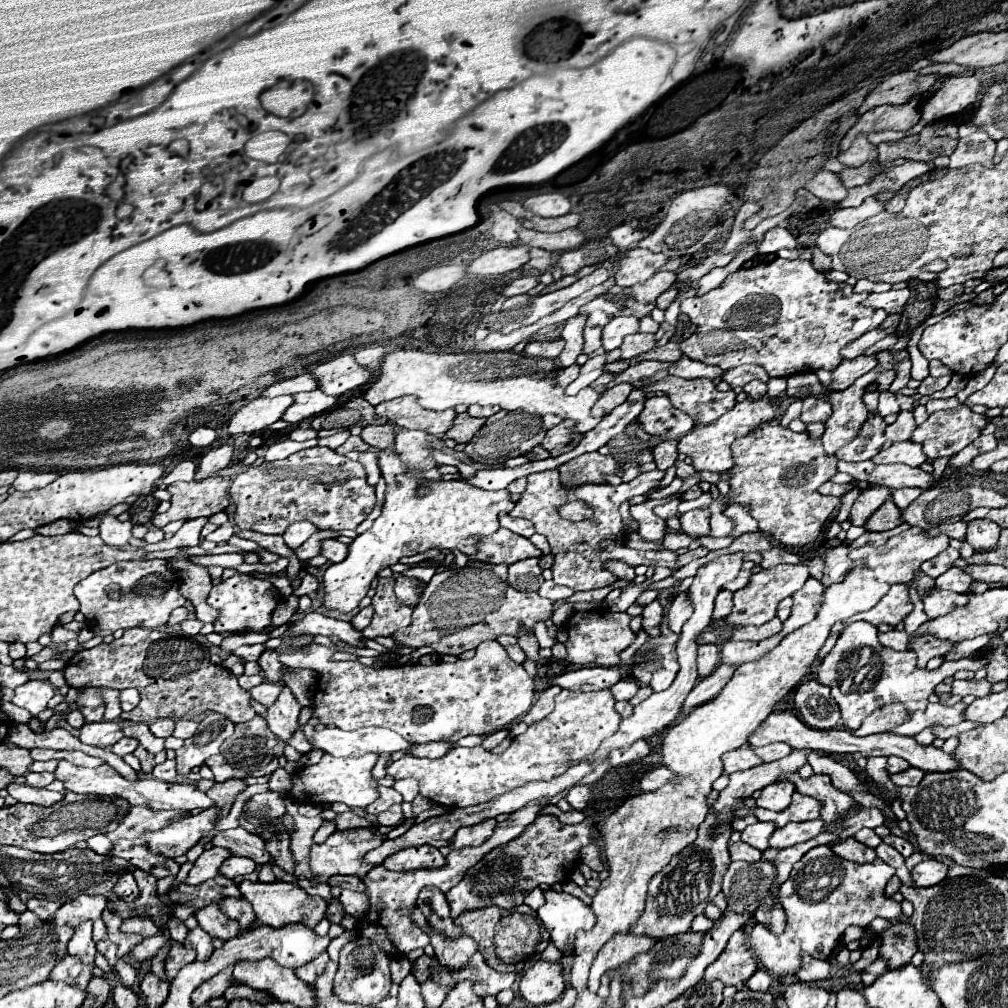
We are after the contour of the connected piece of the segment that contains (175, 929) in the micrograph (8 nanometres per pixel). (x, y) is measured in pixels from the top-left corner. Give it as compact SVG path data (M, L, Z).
M170 917L170 921L168 921L168 931L170 931L170 937L174 941L178 941L178 943L182 943L186 939L186 933L188 933L186 927L184 927L184 923L178 921L178 919L174 919L174 917Z

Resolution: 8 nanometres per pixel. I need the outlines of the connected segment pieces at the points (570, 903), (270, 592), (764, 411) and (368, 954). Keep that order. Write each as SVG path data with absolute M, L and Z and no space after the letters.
M554 889L544 891L546 903L536 911L538 919L546 927L552 937L552 943L564 951L564 955L572 955L574 947L566 947L574 943L574 933L580 927L594 927L596 917L592 909L584 905L578 897L568 893L558 893Z
M236 573L236 575L224 579L220 585L216 585L210 591L208 605L216 607L220 611L220 617L214 623L214 627L216 627L218 633L220 631L230 631L230 633L256 631L256 633L262 633L264 627L270 623L270 617L272 617L272 611L278 605L278 599L282 599L282 597L280 597L278 589L272 583L254 579L250 575Z
M746 399L742 403L736 403L736 407L732 411L728 411L726 415L722 415L718 421L710 423L710 425L696 425L688 435L684 435L678 441L678 451L692 457L692 467L694 469L708 469L714 473L724 473L730 471L734 465L734 459L730 455L730 445L748 435L754 427L758 427L760 423L766 423L770 419L774 419L774 411L780 407L780 401L774 399Z
M356 937L348 945L342 947L340 951L340 961L338 961L338 971L334 977L334 993L340 1001L344 1003L358 1003L358 1005L376 1005L380 1003L388 991L390 991L390 957L384 955L378 945L370 939Z

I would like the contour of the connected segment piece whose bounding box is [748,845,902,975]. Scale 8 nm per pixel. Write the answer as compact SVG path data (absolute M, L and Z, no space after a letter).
M828 845L814 847L794 865L788 881L780 885L780 903L788 917L784 933L774 935L764 925L756 924L748 937L748 945L760 965L776 975L794 975L800 969L800 953L828 959L842 941L846 927L858 925L868 929L876 917L890 921L902 915L900 903L884 895L892 875L894 869L878 857L870 863L852 863L840 859Z

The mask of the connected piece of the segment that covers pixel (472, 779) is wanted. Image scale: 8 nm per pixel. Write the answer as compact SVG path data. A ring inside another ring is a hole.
M610 689L590 693L560 691L554 697L554 703L556 707L550 715L532 723L528 731L512 739L510 747L500 755L486 751L482 745L470 749L454 747L440 759L418 759L404 755L402 759L388 765L386 771L394 779L414 777L420 785L420 795L448 809L486 803L492 797L518 787L520 783L554 779L568 769L564 767L568 759L584 759L584 755L592 755L592 751L596 751L620 723Z

